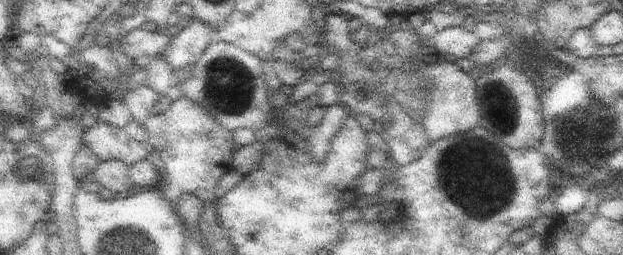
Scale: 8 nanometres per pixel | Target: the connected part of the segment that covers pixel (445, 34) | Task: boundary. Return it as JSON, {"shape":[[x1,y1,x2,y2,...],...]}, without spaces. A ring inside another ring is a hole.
{"shape":[[463,25,445,28,435,34,433,41,436,46,432,53,443,58,467,58,480,40,475,32,467,31]]}

